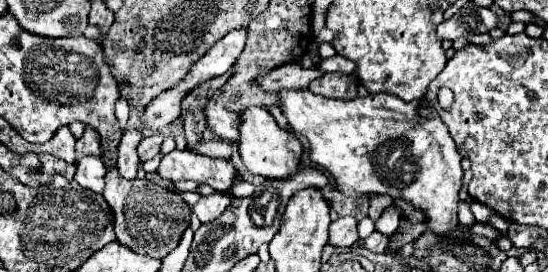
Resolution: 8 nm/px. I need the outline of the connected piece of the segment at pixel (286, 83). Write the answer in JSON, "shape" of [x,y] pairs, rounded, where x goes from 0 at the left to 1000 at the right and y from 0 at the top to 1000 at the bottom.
{"shape":[[[527,232],[524,246],[505,246],[498,261],[491,261],[487,276],[476,276],[469,290],[473,320],[480,320],[484,335],[513,335],[513,327],[560,327],[564,305],[571,290],[582,290],[589,276],[589,261],[582,246],[568,246],[557,254],[546,232]]]}

